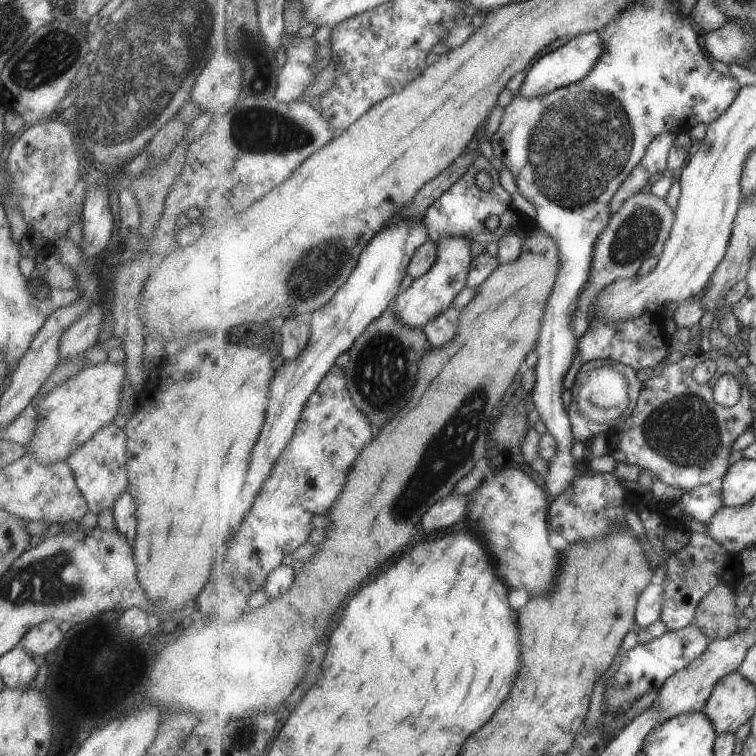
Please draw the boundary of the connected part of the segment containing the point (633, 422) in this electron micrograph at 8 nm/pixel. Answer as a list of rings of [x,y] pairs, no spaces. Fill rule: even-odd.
[[[711,348],[698,355],[684,355],[676,363],[666,362],[653,377],[643,382],[633,412],[609,432],[609,454],[619,462],[635,464],[654,479],[685,491],[722,479],[730,470],[733,444],[753,422],[752,393],[745,381],[745,370],[735,359],[736,354]],[[705,360],[716,362],[716,372],[709,381],[699,384],[693,372]],[[725,373],[735,376],[741,385],[741,397],[732,407],[720,406],[713,398],[713,388]]]

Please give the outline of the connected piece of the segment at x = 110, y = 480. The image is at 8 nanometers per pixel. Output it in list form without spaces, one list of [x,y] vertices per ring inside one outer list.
[[[113,422],[98,428],[89,440],[80,444],[68,454],[65,462],[69,465],[79,492],[87,508],[93,514],[111,509],[117,495],[126,491],[128,476],[126,469],[126,434]]]

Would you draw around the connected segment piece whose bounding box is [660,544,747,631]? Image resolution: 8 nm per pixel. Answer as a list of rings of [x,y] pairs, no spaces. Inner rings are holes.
[[[690,544],[670,552],[666,572],[666,579],[662,583],[666,601],[660,620],[669,631],[676,631],[695,623],[699,603],[713,587],[725,583],[735,588],[738,580],[741,582],[747,574],[739,554],[721,556],[721,554],[713,552],[713,548],[708,545],[694,548]]]

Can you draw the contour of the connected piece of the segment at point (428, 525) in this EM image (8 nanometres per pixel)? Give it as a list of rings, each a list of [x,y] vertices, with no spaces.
[[[452,493],[443,497],[423,515],[421,528],[433,532],[433,530],[451,528],[453,524],[465,520],[469,498],[469,494],[457,496]]]

